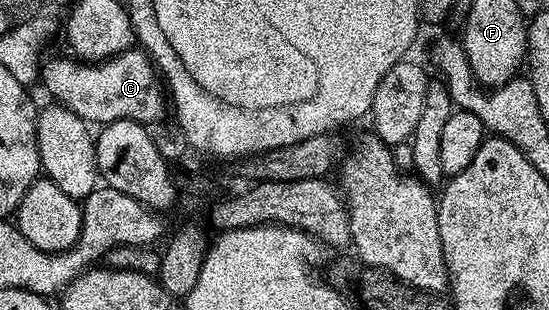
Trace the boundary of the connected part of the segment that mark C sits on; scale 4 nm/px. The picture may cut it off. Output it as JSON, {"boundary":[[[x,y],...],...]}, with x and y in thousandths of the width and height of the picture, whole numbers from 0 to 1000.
{"boundary":[[[242,152],[228,171],[219,171],[211,184],[202,184],[199,197],[179,197],[162,203],[140,190],[137,181],[95,184],[78,200],[71,219],[71,258],[78,268],[80,287],[89,300],[93,323],[104,339],[118,339],[135,371],[142,371],[151,390],[166,397],[175,410],[188,410],[220,390],[237,384],[250,390],[253,403],[271,410],[282,406],[282,390],[291,390],[299,377],[299,361],[306,365],[310,326],[302,310],[301,277],[281,219],[279,194],[260,155]]]}

